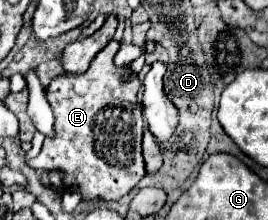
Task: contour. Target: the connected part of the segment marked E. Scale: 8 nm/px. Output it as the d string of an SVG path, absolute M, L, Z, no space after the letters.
M110 41L90 63L90 69L86 73L62 73L50 81L46 87L46 99L54 109L54 135L44 139L42 151L38 157L30 161L30 167L44 169L44 171L60 171L64 191L80 193L84 201L90 199L102 199L102 201L114 201L124 197L132 187L138 185L138 181L146 175L144 159L142 159L142 113L140 113L140 101L138 101L138 89L140 79L130 71L130 65L118 67L114 63L114 57L120 49L118 41Z

